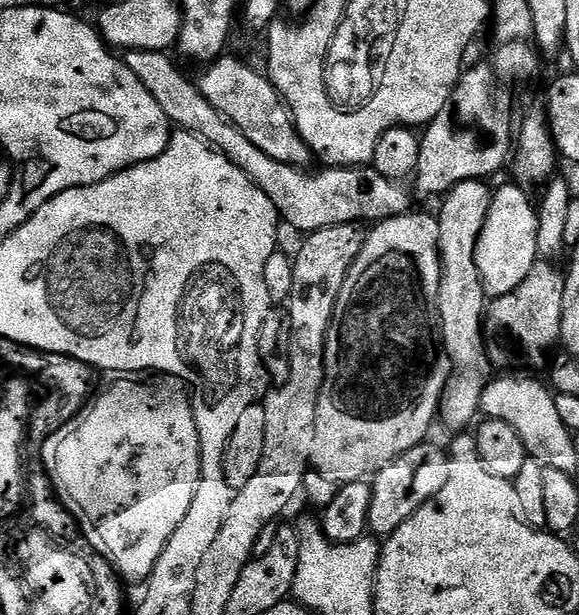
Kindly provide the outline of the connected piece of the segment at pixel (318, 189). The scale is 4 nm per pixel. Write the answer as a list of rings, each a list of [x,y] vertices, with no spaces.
[[[126,51],[123,55],[123,62],[126,67],[131,69],[131,73],[135,73],[135,77],[139,77],[139,81],[143,81],[147,93],[151,93],[151,97],[155,97],[155,101],[159,101],[159,109],[163,109],[163,113],[169,118],[170,124],[174,128],[189,131],[192,135],[197,135],[200,139],[205,140],[210,147],[216,147],[218,151],[222,151],[236,167],[247,173],[247,177],[256,187],[263,189],[263,193],[267,193],[267,197],[271,197],[271,205],[275,205],[278,216],[284,222],[286,219],[295,230],[301,231],[300,233],[308,233],[328,227],[338,227],[344,223],[376,225],[385,219],[394,219],[397,215],[404,215],[410,210],[409,195],[401,188],[404,186],[400,182],[385,179],[383,173],[379,173],[372,165],[329,167],[321,169],[325,171],[313,171],[292,167],[283,161],[275,161],[275,157],[267,157],[267,153],[263,153],[258,147],[251,145],[251,141],[247,141],[247,137],[243,137],[243,133],[235,124],[229,123],[220,115],[215,107],[207,101],[207,97],[203,97],[200,88],[195,86],[194,82],[192,85],[184,73],[168,57],[169,55],[164,51]]]

